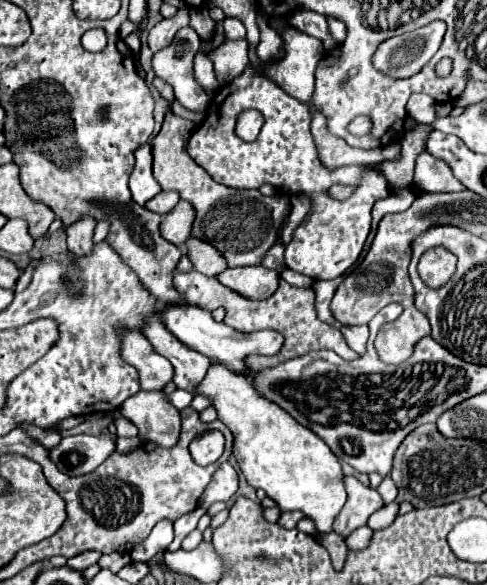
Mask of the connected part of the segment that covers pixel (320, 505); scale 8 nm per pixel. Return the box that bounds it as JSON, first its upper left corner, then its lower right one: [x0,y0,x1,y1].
[194,363,346,533]

